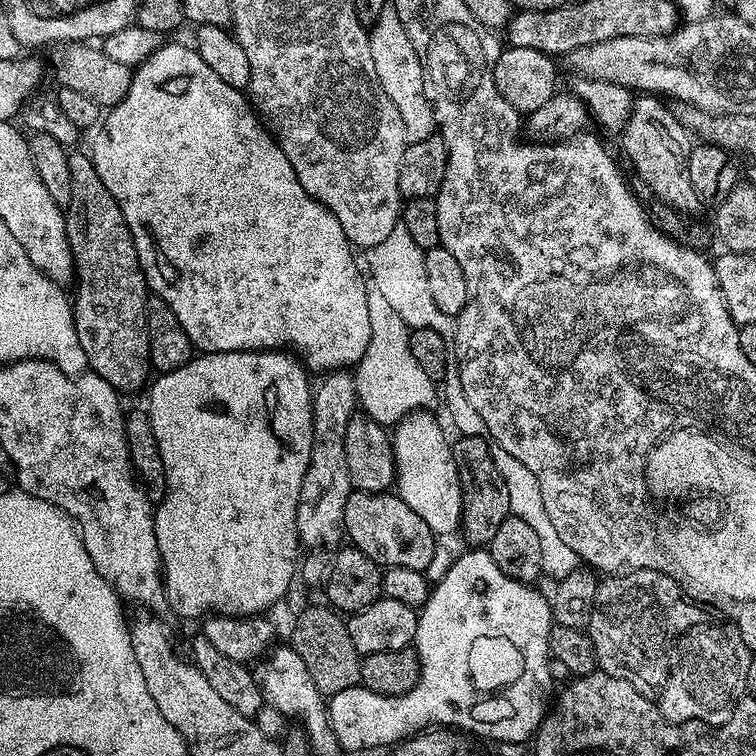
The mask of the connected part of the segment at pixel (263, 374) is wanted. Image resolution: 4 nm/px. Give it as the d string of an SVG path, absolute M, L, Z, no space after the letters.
M257 350L254 352L205 352L193 355L188 363L169 372L159 373L151 381L148 392L146 411L148 420L154 430L154 438L158 442L158 454L164 467L164 497L155 505L156 537L162 575L164 577L164 593L168 596L168 608L180 616L198 616L205 614L225 614L243 617L260 614L271 604L276 604L288 592L292 584L292 576L297 575L298 564L296 548L296 507L300 497L300 487L304 477L304 466L310 458L312 449L312 394L313 381L308 381L309 369L295 355L284 350Z

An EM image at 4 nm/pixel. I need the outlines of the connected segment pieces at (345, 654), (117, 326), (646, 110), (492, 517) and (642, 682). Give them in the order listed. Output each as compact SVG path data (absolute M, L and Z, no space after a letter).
M312 604L297 614L290 647L296 651L298 658L302 658L302 662L306 662L306 670L310 670L314 686L318 686L318 690L330 698L338 690L355 688L360 684L362 656L357 652L354 642L350 642L350 630L345 617L335 608L321 604Z
M76 150L68 152L70 194L66 197L64 214L66 238L72 251L74 285L76 284L76 296L74 292L74 299L71 301L74 330L78 330L78 342L82 342L82 350L88 359L88 368L106 382L110 382L110 386L115 388L117 393L125 394L124 392L132 392L135 388L143 389L150 380L148 328L144 325L150 289L144 283L144 271L140 268L140 259L132 235L126 226L126 218L118 202L114 202L114 194L110 194L102 178L98 178L98 170L94 170L91 155L87 151L74 151Z
M652 94L637 95L628 109L618 139L637 178L671 211L689 214L696 207L701 207L702 201L698 194L694 194L694 186L690 186L690 174L686 174L684 169L684 156L676 153L676 143L680 140L682 129L663 103L663 99Z
M457 435L455 439L451 441L451 450L458 470L464 503L460 515L460 528L465 538L472 543L469 545L487 546L494 538L498 526L502 526L502 522L510 515L506 486L498 474L496 456L485 437Z
M633 568L619 574L605 575L597 583L586 621L586 633L593 644L599 671L630 682L634 690L656 704L656 709L666 719L677 722L711 721L712 716L733 703L737 695L736 683L739 685L742 680L740 634L735 627L729 626L723 619L715 620L711 614L707 607L689 600L674 578L666 573L649 568Z

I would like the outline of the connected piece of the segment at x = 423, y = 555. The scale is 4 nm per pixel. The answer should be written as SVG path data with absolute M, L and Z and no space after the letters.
M353 490L348 494L344 506L343 531L351 543L362 554L377 564L387 567L409 567L424 572L430 566L434 551L434 533L401 496L387 492L361 492Z

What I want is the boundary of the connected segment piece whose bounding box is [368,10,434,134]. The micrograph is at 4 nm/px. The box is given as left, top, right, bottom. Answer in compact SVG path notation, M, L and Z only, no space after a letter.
M384 10L380 17L370 25L368 32L370 58L374 58L374 74L382 86L384 93L398 106L398 114L402 114L405 129L416 131L416 134L428 134L433 131L432 106L424 93L424 75L418 62L418 54L414 54L414 46L410 46L410 38L397 18L395 11Z

